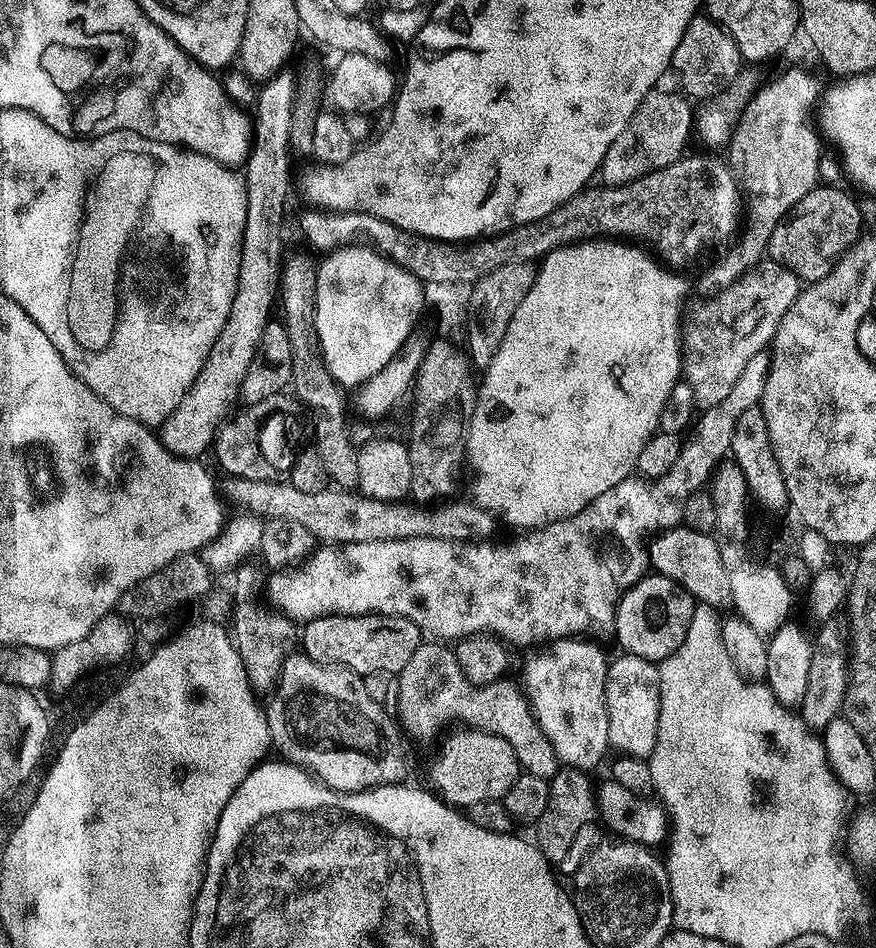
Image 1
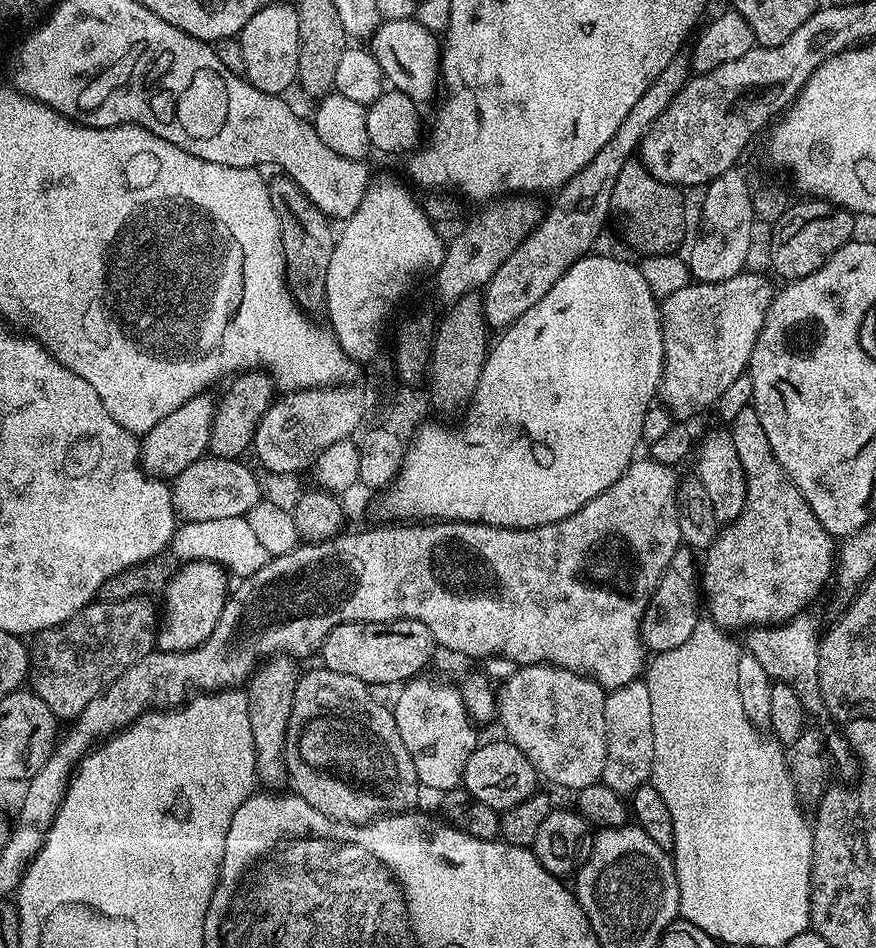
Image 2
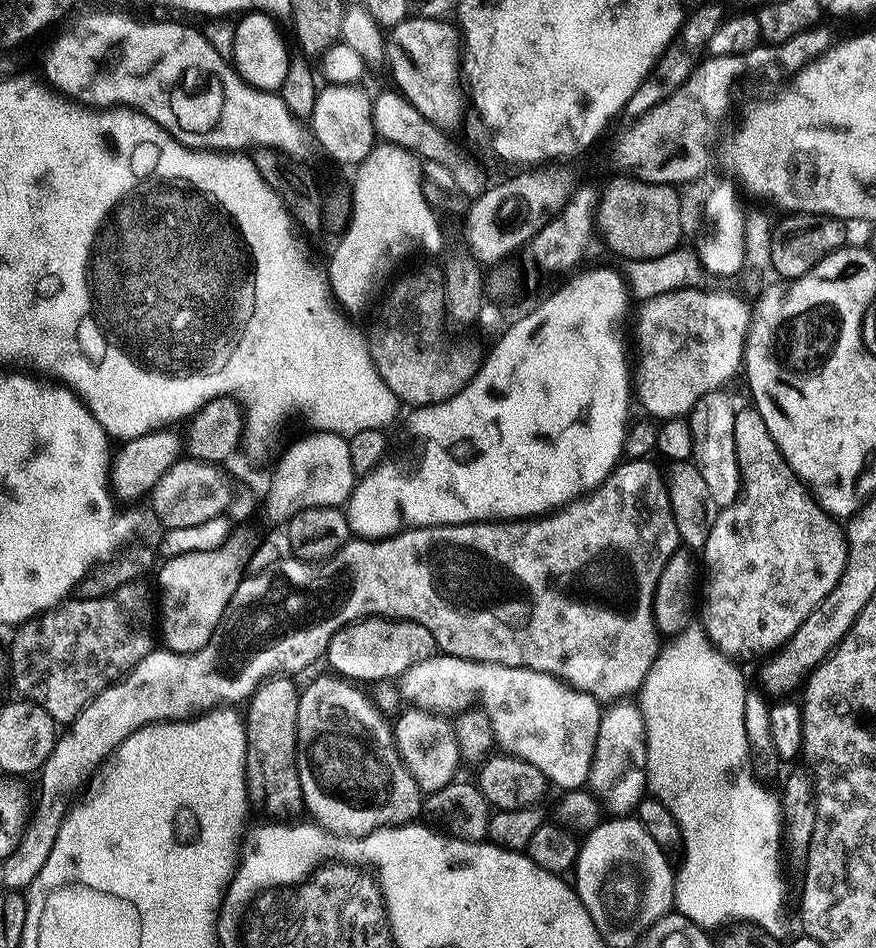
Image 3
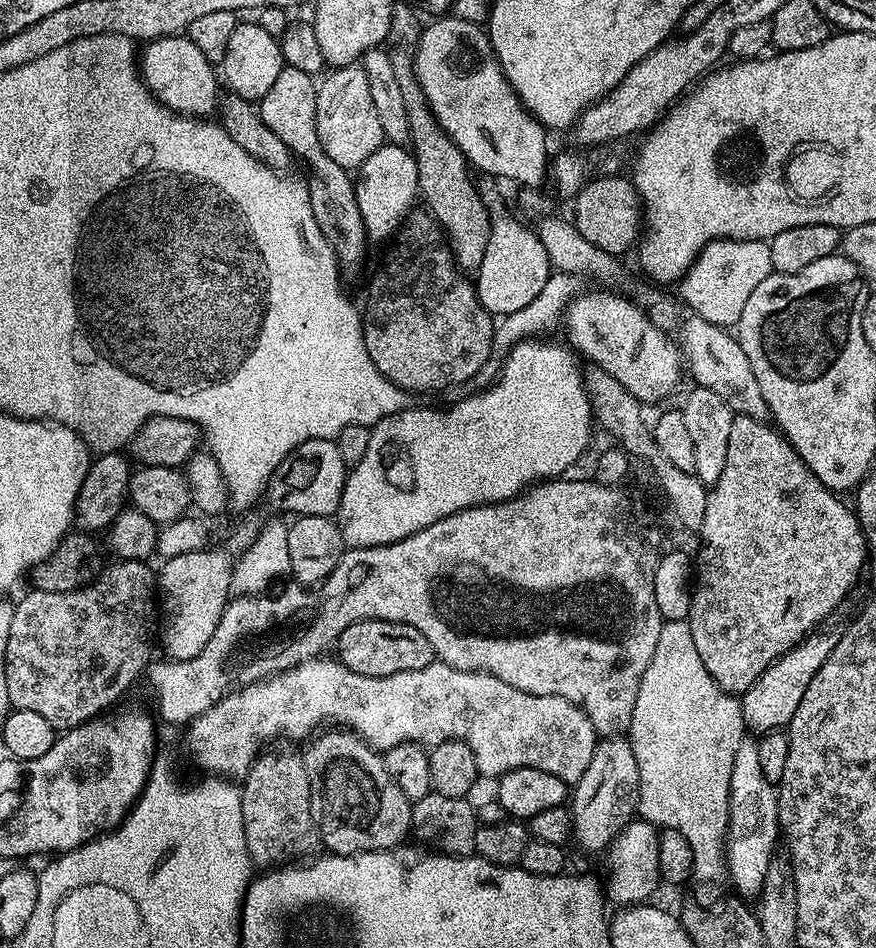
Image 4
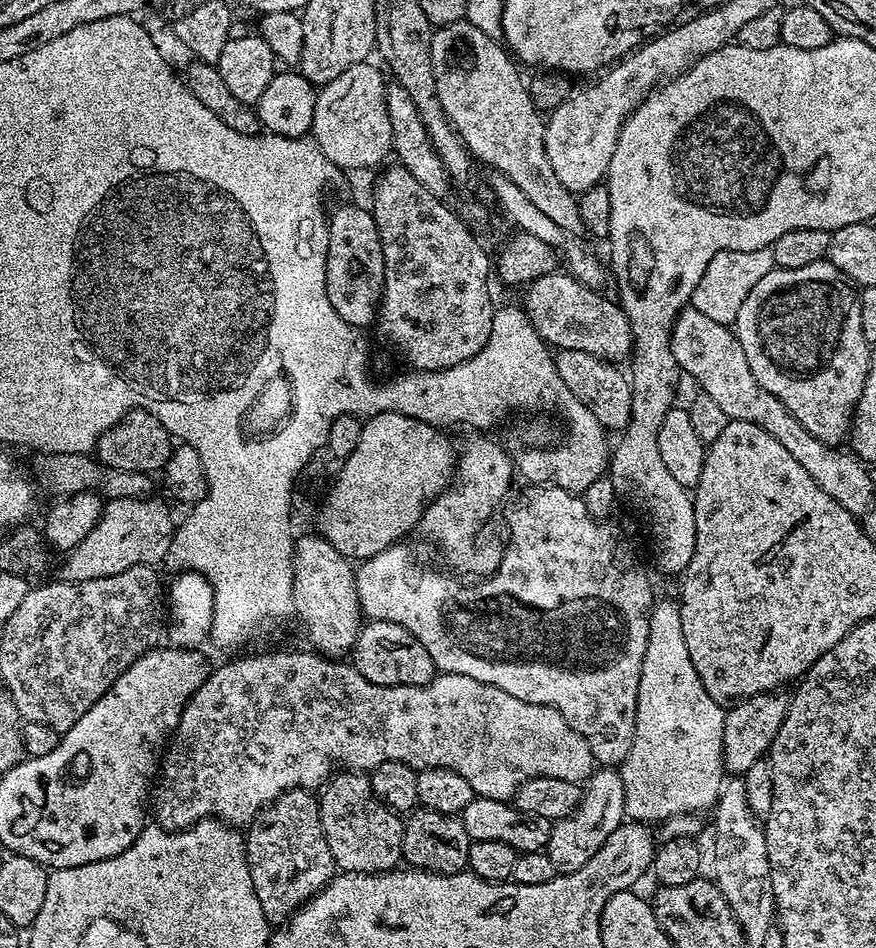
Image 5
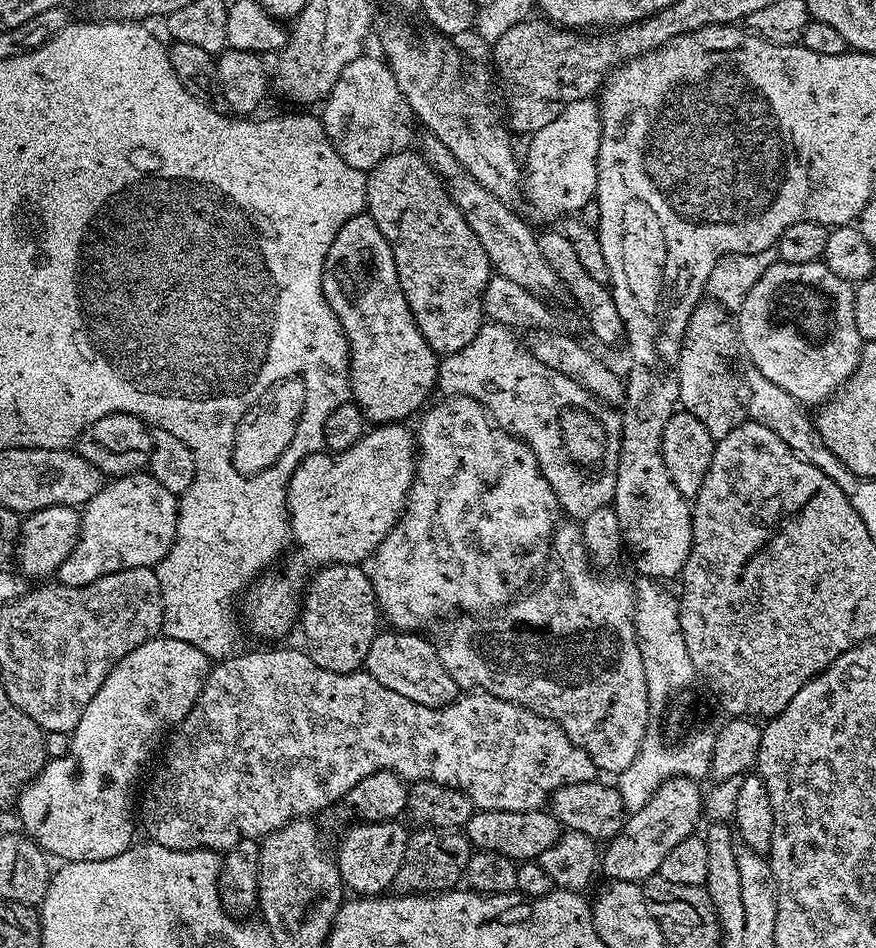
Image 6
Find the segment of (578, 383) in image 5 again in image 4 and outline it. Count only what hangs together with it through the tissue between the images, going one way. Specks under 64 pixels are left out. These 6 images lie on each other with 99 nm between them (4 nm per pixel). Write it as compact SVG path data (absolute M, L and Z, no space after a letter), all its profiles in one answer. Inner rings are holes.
M595 366L589 367L586 372L586 387L588 398L592 402L592 412L597 425L600 424L613 436L615 443L623 448L633 461L649 464L652 472L656 475L656 484L664 491L666 499L672 503L672 508L676 511L676 520L684 528L689 528L692 534L699 533L702 526L702 518L706 518L706 502L708 501L709 485L703 484L696 477L695 472L683 472L674 466L662 455L662 449L658 442L654 442L654 434L649 421L644 421L645 405L641 404L618 378L610 378L606 370Z

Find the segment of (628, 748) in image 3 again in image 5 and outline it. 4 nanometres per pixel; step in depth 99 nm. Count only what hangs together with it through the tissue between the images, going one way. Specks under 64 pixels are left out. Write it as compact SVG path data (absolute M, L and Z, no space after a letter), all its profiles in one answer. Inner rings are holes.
M612 766L597 767L586 781L579 806L566 818L555 821L550 830L546 851L557 873L573 872L586 866L586 862L590 862L590 858L602 850L606 838L610 838L610 834L614 834L614 830L625 823L625 806L626 790L622 786L619 771Z

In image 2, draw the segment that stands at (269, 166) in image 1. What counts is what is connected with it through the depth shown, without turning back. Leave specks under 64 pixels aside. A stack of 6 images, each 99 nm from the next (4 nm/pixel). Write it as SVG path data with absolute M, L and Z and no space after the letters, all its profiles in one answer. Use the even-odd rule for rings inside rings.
M201 394L182 402L178 410L166 414L149 432L143 433L140 440L140 465L149 476L175 478L194 462L204 459L211 443L212 423L217 401L208 394Z

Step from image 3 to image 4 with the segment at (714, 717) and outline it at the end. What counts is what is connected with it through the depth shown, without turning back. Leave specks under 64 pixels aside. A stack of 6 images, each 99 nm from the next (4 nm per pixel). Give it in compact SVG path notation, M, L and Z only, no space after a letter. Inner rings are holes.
M665 620L662 630L658 634L658 646L654 646L654 658L650 666L646 666L646 674L642 674L642 682L638 686L638 698L634 702L634 714L628 727L627 737L632 742L634 759L638 762L638 782L640 783L640 802L638 812L649 824L656 825L657 829L673 828L678 834L686 834L686 842L690 842L690 850L694 850L694 866L692 875L698 881L716 880L726 872L726 841L728 838L728 803L730 802L730 774L734 766L734 750L746 738L744 715L740 709L740 701L733 693L718 686L714 678L702 666L702 658L698 658L698 650L694 650L694 634L690 634L690 626L685 620Z

